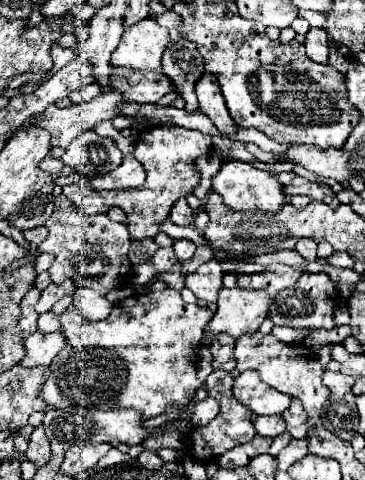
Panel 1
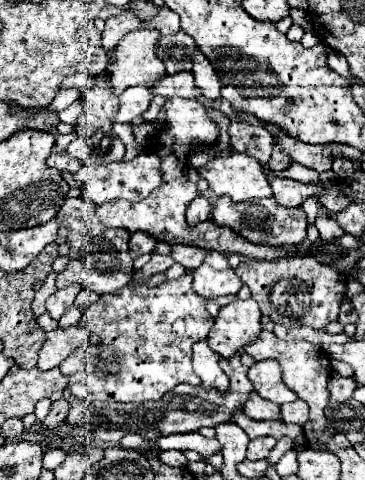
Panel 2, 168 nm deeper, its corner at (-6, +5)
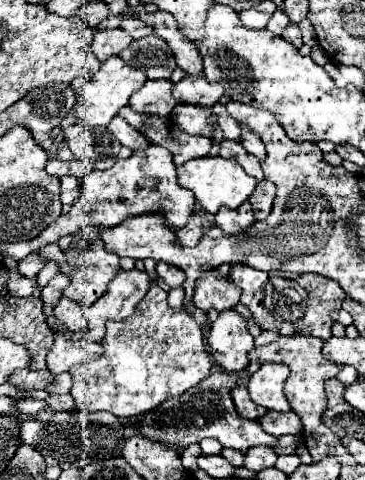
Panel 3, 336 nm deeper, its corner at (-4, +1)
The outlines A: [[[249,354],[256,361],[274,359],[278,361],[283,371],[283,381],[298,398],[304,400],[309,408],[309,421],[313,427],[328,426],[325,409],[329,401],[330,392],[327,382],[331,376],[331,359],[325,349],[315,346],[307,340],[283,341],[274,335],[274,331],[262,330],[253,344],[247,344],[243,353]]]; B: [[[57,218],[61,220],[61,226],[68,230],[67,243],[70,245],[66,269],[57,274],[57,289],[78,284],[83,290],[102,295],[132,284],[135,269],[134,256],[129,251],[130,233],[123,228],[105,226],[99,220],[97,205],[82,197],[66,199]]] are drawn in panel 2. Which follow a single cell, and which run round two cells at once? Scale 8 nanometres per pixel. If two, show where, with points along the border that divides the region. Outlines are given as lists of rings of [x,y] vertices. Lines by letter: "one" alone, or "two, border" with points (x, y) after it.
A: one
B: one

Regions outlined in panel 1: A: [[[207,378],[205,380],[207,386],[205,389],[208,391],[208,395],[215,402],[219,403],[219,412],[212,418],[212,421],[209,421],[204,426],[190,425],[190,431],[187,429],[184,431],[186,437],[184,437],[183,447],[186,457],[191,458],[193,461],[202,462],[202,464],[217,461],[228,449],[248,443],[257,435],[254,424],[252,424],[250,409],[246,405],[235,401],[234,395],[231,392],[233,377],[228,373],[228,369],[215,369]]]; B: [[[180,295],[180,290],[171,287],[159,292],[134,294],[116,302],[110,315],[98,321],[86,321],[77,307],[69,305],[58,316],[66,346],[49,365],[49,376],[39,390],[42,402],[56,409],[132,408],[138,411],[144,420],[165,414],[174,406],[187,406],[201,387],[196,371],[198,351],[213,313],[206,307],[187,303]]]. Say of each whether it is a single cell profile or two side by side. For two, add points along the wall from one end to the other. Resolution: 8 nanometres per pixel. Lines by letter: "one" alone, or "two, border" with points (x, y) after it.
A: one
B: one

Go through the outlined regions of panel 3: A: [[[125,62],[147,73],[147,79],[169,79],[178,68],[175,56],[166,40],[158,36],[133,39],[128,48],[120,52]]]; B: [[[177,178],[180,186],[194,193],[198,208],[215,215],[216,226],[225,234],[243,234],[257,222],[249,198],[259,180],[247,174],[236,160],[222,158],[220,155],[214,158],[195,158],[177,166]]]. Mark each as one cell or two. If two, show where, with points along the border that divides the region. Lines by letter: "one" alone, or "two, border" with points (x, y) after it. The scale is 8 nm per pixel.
A: one
B: two, border (248, 201), (246, 200), (235, 208), (223, 206), (215, 215)

